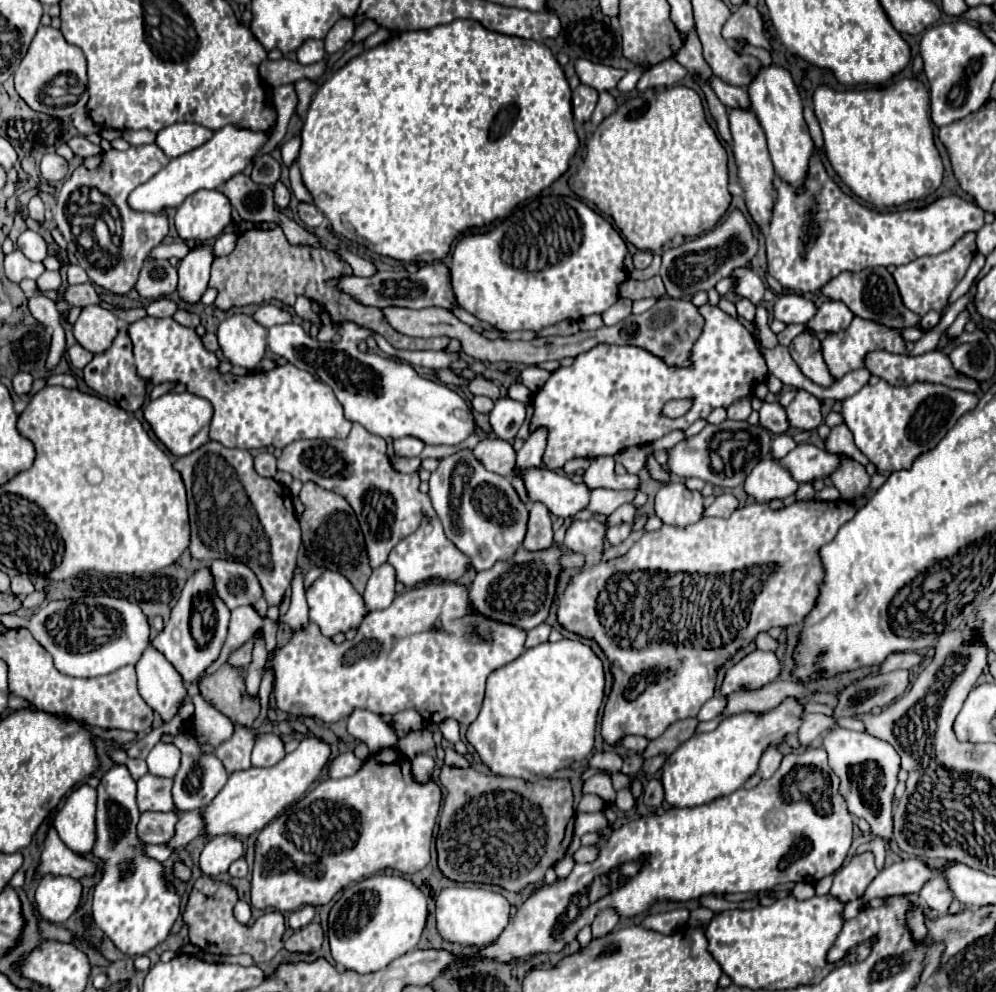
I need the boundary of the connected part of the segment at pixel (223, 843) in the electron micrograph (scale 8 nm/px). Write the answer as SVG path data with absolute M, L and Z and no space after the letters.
M216 835L212 837L202 855L200 855L200 869L208 875L220 875L228 871L228 865L244 855L244 845L234 835Z

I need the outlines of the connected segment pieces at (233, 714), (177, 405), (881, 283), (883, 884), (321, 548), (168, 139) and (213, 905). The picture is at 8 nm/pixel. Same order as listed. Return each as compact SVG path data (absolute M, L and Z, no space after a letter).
M224 663L214 675L202 677L198 681L198 687L204 701L216 707L230 721L234 721L234 725L250 727L258 717L260 705L258 699L248 699L244 691L242 669L234 669Z
M188 391L182 393L166 393L154 401L150 401L144 409L144 419L150 423L154 435L168 447L168 451L176 457L184 457L204 443L208 443L208 427L212 419L212 403L208 399L196 397Z
M874 267L874 269L866 269L860 273L840 273L838 277L830 279L822 289L822 295L826 295L828 299L836 299L848 305L848 309L862 317L862 319L872 319L878 323L884 323L886 327L916 327L920 317L912 311L908 311L902 305L902 299L896 291L896 283L892 279L892 275L888 273L886 267Z
M908 859L894 863L886 869L882 869L876 879L868 885L868 889L862 893L862 897L848 901L844 905L842 917L844 921L856 917L870 899L874 897L888 897L888 895L910 895L920 891L920 887L934 875L920 859Z
M316 483L302 485L300 501L306 505L304 515L300 517L300 525L302 525L302 541L306 545L308 557L324 569L340 571L354 585L356 591L364 593L372 569L368 567L368 559L364 553L364 537L350 503L342 495L322 489Z
M174 123L170 127L164 127L158 137L156 145L168 155L168 157L180 157L200 145L204 145L212 137L212 131L198 123Z
M200 877L190 893L190 901L184 911L184 923L190 929L190 943L202 951L214 953L214 955L248 953L248 955L252 955L252 959L256 963L270 961L270 957L274 957L284 947L284 939L282 939L282 935L286 931L284 917L280 913L278 915L272 913L272 915L260 917L254 925L244 925L244 923L234 921L232 907L236 905L236 901L238 901L236 891L228 883Z

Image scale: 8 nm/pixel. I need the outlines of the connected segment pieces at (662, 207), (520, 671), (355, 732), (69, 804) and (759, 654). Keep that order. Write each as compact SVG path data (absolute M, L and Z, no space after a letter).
M670 87L670 89L666 89L666 91L662 91L662 93L656 93L654 97L648 97L648 99L644 99L644 97L628 99L624 105L620 105L608 119L604 119L604 121L596 127L594 135L592 135L592 137L588 139L588 143L586 143L586 149L588 149L588 153L586 153L586 157L584 157L582 169L580 169L576 175L572 175L572 177L568 179L570 189L572 189L578 197L582 197L582 199L594 203L602 213L608 213L608 215L612 217L612 221L616 221L616 227L622 231L622 235L626 237L626 241L630 241L630 243L639 250L658 252L672 237L676 237L676 235L682 235L682 237L698 237L698 235L702 235L702 233L714 229L714 225L720 221L720 217L726 213L726 209L728 209L728 205L730 205L730 199L732 199L732 197L730 197L730 193L728 193L726 151L724 151L724 147L720 145L720 141L718 141L716 133L712 131L712 127L706 123L704 109L702 109L702 101L700 101L700 97L698 97L698 93L696 93L694 89L688 89L688 87Z
M560 639L556 643L540 643L528 651L524 651L516 661L496 669L490 673L488 683L486 683L486 697L484 697L484 705L480 709L480 715L476 717L476 721L468 727L468 743L472 743L478 751L478 755L482 757L484 765L488 765L494 773L504 775L504 777L520 777L524 781L538 781L542 777L548 777L552 773L556 773L558 769L566 769L570 767L574 761L582 761L590 755L592 747L594 747L594 731L596 731L596 721L598 721L598 709L604 701L604 687L606 687L606 679L604 679L604 665L600 661L600 657L582 641L574 641L574 639Z
M354 711L348 719L348 733L366 743L370 749L370 755L380 753L382 749L396 749L398 747L398 737L394 729L376 713L372 711Z
M80 785L68 795L64 807L54 817L54 829L58 837L80 857L86 857L92 851L96 839L94 813L96 789L90 785Z
M756 649L740 663L736 663L724 677L722 695L736 693L740 689L760 689L772 681L776 681L782 673L782 663L772 651Z

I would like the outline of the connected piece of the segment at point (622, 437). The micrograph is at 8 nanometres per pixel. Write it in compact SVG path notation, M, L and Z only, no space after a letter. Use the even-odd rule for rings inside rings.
M702 305L698 311L704 317L704 329L690 351L688 367L670 367L660 357L642 347L602 343L578 355L570 367L558 367L550 375L546 385L532 399L532 427L544 427L548 431L546 451L542 459L548 469L560 471L570 459L576 457L594 459L600 455L616 455L628 447L650 445L676 429L686 431L694 421L706 419L716 407L728 409L734 401L754 395L754 387L766 381L768 367L762 353L756 349L752 335L734 317L714 305ZM670 399L692 399L692 407L686 415L678 419L668 419L662 415L662 405Z

